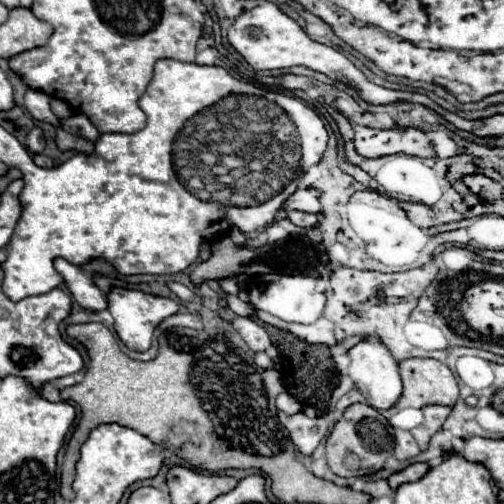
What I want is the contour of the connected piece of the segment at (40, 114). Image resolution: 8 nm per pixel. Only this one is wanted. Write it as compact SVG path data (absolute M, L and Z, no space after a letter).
M28 89L26 97L24 97L24 105L32 113L34 119L48 121L48 123L60 127L60 120L58 117L54 117L52 111L50 111L50 97L46 93L36 91L36 89Z

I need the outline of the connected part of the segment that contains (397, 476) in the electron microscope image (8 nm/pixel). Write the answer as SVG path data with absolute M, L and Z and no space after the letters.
M412 463L412 465L408 465L406 469L402 469L402 471L394 473L394 475L390 475L388 483L390 483L390 487L392 487L392 489L396 489L396 487L398 487L398 485L402 485L402 483L422 479L426 471L428 471L428 465L426 465L426 463Z

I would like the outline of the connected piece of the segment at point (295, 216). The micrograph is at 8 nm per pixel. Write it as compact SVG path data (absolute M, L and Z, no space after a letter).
M288 211L288 219L298 227L312 227L318 221L314 213L302 213L302 211Z

